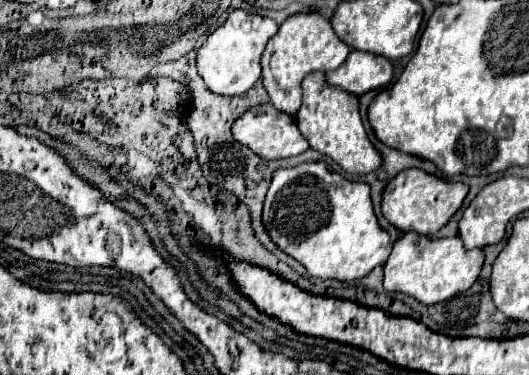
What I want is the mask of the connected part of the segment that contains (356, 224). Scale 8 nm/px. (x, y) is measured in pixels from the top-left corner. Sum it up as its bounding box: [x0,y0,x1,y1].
[262,161,390,281]

